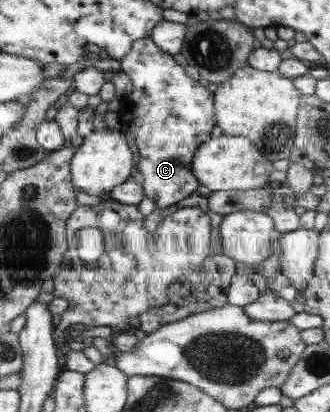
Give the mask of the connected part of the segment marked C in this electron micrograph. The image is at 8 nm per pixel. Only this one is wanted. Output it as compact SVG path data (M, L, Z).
M139 39L118 63L120 71L127 75L133 86L129 95L125 97L129 108L124 109L123 112L126 127L139 153L136 168L143 179L143 192L146 193L147 199L153 201L159 209L181 205L199 186L199 181L191 167L194 154L209 137L209 131L215 125L213 121L214 95L211 95L205 87L201 87L197 81L185 77L183 67L179 67L171 59L171 55L159 49L151 39Z

